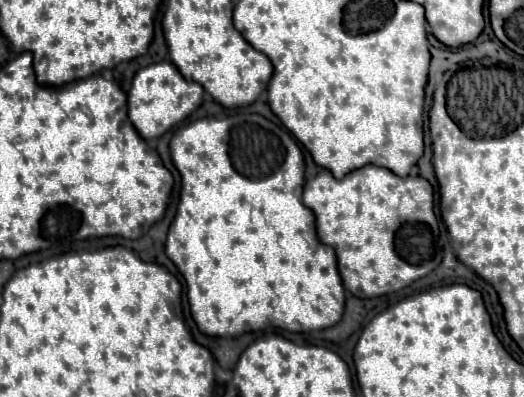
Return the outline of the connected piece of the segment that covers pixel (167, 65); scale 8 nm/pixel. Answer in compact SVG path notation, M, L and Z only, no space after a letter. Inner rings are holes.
M172 61L152 63L140 69L132 81L132 89L128 91L128 117L144 139L154 139L164 135L176 123L186 119L194 109L198 109L202 95L202 85L184 79Z

